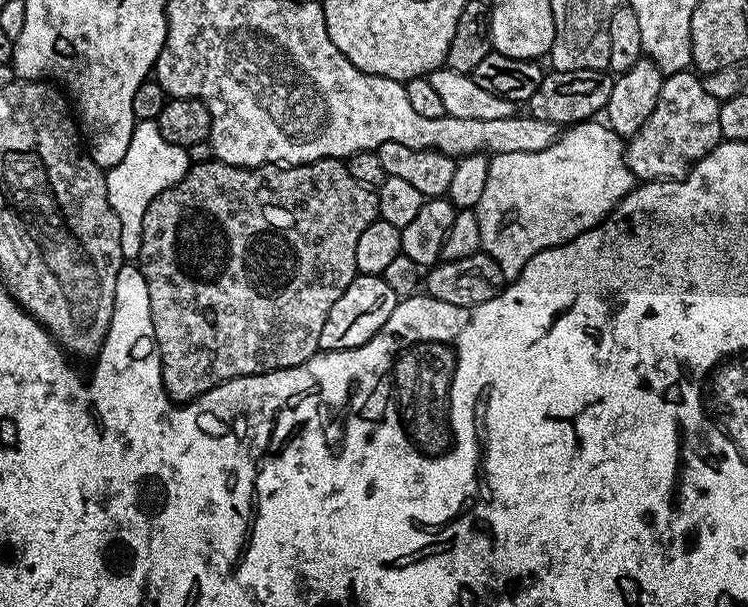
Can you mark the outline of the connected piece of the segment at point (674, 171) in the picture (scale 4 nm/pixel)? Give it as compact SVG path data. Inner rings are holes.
M695 71L676 72L673 76L664 77L664 85L658 94L658 102L650 114L650 118L627 141L626 163L628 169L636 175L637 181L647 182L650 180L674 180L683 178L692 170L692 165L696 164L703 156L710 154L716 149L716 145L721 143L720 123L718 114L720 113L721 101L716 100L706 91L703 79Z

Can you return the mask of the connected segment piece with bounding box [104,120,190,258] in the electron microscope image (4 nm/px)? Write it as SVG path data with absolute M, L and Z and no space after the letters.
M142 120L132 129L130 146L126 150L126 158L118 162L118 166L107 169L104 181L108 191L108 201L118 214L118 222L122 226L122 254L125 258L139 257L142 246L142 218L146 218L146 210L162 190L172 188L188 173L190 167L189 149L174 146L174 142L166 142L162 138L162 130L158 130L155 120Z

